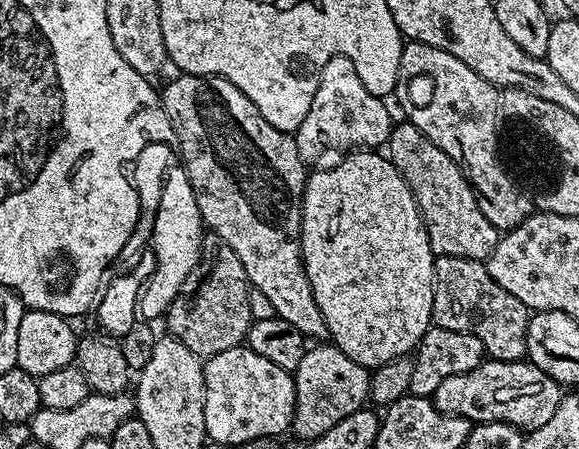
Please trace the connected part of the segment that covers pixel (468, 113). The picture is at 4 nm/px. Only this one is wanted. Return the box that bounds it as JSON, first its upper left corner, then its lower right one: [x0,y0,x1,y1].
[396,42,535,233]

